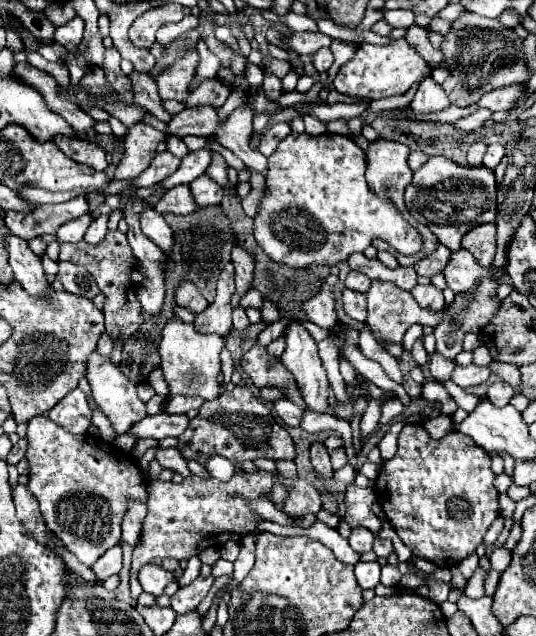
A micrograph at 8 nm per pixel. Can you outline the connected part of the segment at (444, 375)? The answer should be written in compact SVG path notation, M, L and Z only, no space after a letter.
M434 352L430 358L432 358L432 360L430 360L430 374L432 374L432 378L438 380L438 382L450 380L450 378L452 378L452 370L454 370L456 364L454 364L452 360L440 356L438 352Z

